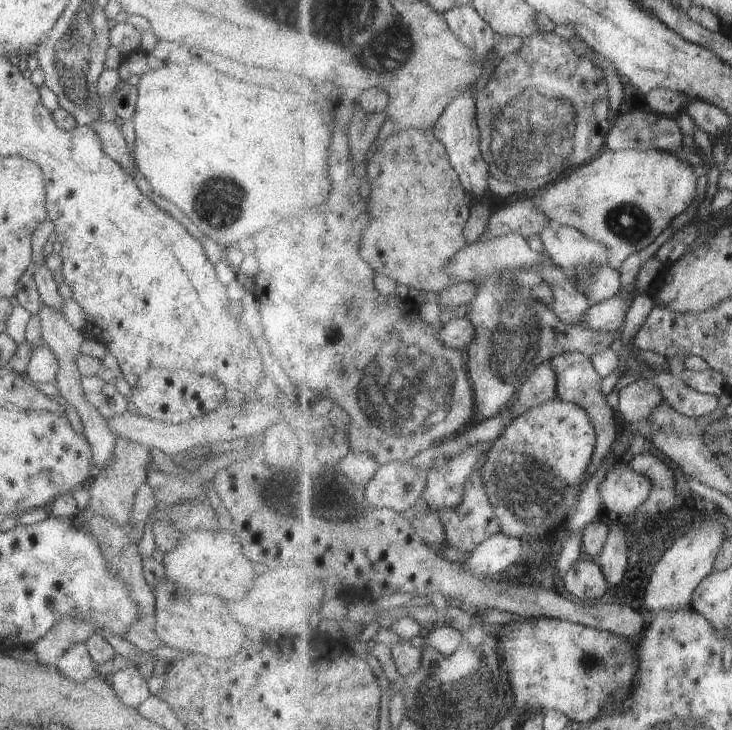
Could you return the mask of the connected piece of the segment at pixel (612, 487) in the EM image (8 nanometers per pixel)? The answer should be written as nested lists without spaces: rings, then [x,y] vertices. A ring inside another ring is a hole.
[[[620,458],[600,484],[603,511],[618,518],[639,512],[652,488],[650,478],[634,469],[629,459]]]

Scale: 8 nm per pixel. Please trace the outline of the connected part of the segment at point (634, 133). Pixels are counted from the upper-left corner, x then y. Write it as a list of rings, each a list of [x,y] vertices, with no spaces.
[[[634,110],[626,115],[619,115],[615,119],[614,130],[610,132],[610,138],[607,140],[607,148],[616,152],[626,149],[644,148],[644,150],[666,150],[670,154],[676,154],[678,158],[686,160],[686,148],[684,148],[684,134],[680,128],[680,122],[677,117],[661,115],[660,113],[644,112],[643,110]]]

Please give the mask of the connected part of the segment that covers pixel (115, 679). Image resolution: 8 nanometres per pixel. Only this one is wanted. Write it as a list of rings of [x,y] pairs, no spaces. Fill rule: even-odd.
[[[136,665],[120,669],[118,672],[112,673],[107,679],[116,696],[126,706],[138,708],[151,695],[146,679],[140,674]]]

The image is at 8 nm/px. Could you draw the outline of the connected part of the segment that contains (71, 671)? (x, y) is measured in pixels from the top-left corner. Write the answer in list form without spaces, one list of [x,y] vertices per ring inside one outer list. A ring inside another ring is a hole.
[[[85,643],[70,646],[60,656],[55,666],[64,678],[68,678],[74,684],[80,684],[84,680],[101,676],[98,666],[92,660]]]

